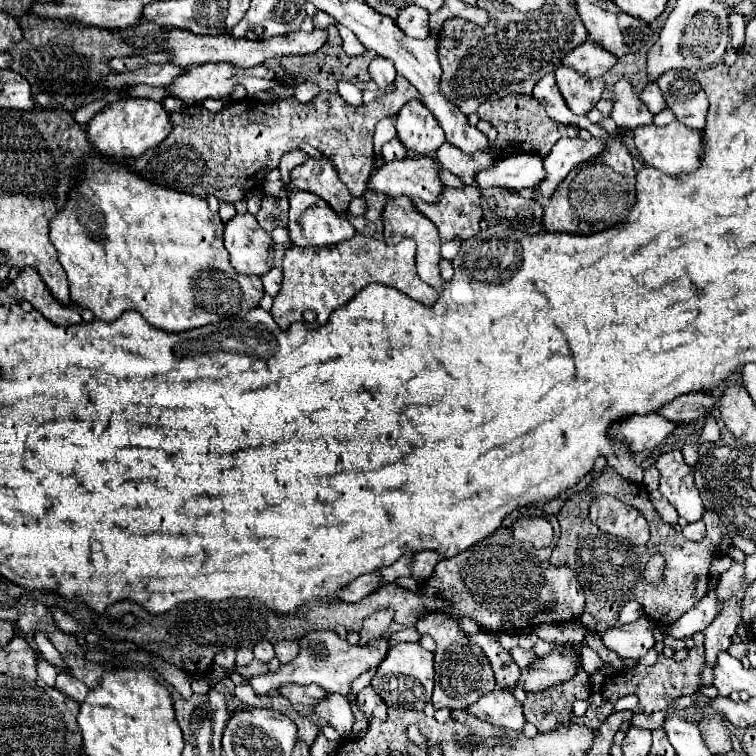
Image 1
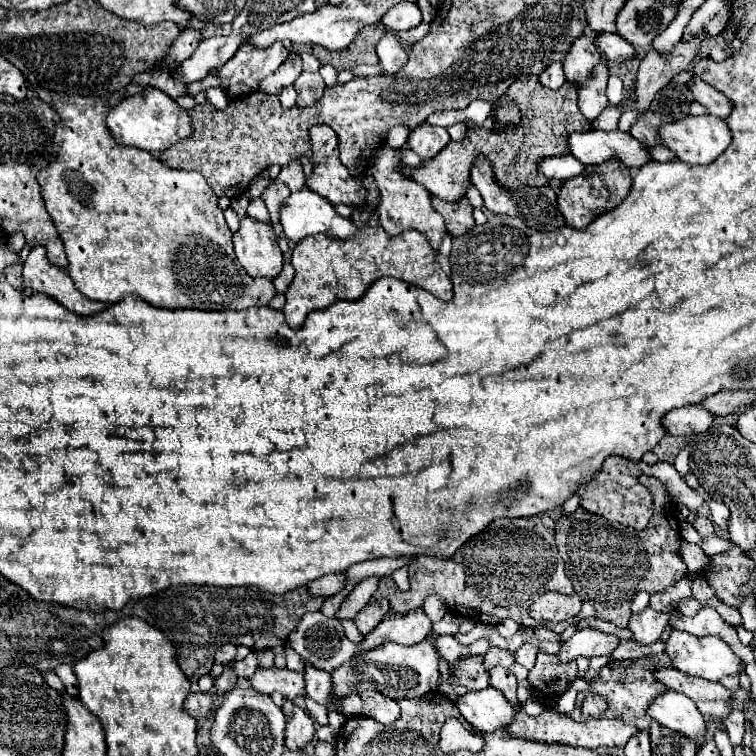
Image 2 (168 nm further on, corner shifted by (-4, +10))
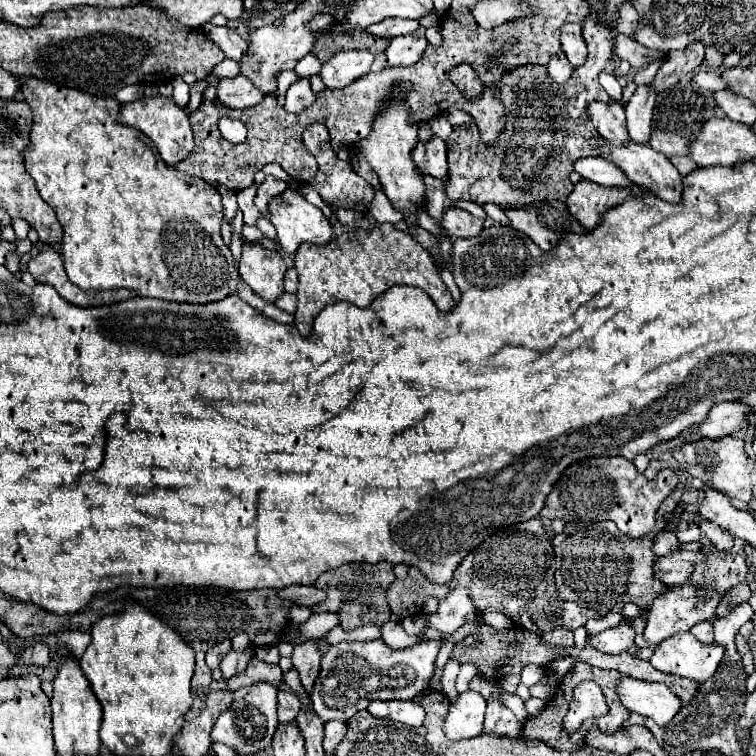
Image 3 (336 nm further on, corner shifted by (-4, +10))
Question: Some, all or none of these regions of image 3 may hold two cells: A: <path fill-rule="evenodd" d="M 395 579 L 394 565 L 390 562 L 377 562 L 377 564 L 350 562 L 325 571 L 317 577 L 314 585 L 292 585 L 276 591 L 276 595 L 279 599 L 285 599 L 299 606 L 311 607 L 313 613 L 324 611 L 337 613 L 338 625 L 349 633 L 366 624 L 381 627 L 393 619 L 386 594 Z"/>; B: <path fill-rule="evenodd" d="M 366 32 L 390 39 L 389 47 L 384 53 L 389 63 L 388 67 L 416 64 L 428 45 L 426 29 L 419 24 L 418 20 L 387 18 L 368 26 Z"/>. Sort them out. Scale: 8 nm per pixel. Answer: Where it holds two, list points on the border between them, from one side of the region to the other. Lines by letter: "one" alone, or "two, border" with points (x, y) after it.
A: two, border (313, 585), (322, 589), (325, 595), (322, 601), (311, 607)
B: two, border (420, 25), (410, 33), (395, 35), (389, 38)

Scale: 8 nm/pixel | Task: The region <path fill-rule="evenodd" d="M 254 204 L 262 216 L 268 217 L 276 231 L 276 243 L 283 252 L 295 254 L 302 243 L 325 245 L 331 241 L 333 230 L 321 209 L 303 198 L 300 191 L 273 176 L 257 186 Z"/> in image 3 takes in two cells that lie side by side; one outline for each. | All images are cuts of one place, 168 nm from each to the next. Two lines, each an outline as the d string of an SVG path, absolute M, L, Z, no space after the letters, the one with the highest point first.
M266 176L265 181L257 186L254 204L262 216L268 217L268 205L271 199L282 194L290 184L273 176Z
M289 186L282 194L270 200L268 219L275 228L276 243L287 254L295 254L302 243L325 245L332 239L330 220L323 216L321 209L305 200L295 187Z

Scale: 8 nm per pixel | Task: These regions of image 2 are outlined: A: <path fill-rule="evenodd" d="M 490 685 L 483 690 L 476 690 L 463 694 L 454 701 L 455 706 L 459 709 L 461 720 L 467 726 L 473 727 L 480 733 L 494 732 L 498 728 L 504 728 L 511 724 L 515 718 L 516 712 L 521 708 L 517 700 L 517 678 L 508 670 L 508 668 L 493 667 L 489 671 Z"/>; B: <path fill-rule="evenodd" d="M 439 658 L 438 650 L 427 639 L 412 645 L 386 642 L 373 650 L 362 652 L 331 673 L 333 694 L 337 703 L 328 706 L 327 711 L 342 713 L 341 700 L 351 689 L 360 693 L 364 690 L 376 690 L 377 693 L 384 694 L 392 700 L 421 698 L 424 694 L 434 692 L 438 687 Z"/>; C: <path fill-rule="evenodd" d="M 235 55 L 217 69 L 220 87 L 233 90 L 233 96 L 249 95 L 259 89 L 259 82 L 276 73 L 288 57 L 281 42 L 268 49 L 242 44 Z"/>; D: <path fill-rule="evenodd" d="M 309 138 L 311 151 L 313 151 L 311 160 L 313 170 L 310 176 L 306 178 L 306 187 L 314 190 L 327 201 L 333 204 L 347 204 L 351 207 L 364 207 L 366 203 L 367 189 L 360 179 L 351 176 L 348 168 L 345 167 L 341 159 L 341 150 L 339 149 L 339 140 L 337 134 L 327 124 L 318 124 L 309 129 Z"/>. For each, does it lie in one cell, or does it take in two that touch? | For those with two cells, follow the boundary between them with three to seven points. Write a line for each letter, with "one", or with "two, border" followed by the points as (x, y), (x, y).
A: two, border (490, 685), (498, 689), (512, 703), (519, 705)
B: one
C: one
D: one

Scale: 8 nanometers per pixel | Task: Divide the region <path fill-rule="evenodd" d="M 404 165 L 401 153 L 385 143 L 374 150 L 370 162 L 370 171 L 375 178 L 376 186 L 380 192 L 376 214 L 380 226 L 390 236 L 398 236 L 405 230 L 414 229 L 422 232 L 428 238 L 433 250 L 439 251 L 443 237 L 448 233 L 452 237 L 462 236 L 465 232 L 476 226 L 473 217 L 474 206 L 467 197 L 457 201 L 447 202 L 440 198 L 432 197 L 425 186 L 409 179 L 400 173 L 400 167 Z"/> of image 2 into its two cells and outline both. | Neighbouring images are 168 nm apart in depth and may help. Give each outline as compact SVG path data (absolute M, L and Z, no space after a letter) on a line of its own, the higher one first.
M385 143L374 150L369 170L373 173L376 186L380 192L376 209L380 226L390 236L398 236L401 232L409 229L418 230L418 232L425 234L433 250L438 252L443 237L447 234L445 221L441 214L433 208L431 203L432 194L429 193L427 188L400 173L402 165L404 165L404 162L401 159L401 153L385 145Z
M432 197L431 203L433 208L443 217L447 233L452 237L462 236L473 226L476 226L473 217L474 206L467 197L459 198L453 202Z

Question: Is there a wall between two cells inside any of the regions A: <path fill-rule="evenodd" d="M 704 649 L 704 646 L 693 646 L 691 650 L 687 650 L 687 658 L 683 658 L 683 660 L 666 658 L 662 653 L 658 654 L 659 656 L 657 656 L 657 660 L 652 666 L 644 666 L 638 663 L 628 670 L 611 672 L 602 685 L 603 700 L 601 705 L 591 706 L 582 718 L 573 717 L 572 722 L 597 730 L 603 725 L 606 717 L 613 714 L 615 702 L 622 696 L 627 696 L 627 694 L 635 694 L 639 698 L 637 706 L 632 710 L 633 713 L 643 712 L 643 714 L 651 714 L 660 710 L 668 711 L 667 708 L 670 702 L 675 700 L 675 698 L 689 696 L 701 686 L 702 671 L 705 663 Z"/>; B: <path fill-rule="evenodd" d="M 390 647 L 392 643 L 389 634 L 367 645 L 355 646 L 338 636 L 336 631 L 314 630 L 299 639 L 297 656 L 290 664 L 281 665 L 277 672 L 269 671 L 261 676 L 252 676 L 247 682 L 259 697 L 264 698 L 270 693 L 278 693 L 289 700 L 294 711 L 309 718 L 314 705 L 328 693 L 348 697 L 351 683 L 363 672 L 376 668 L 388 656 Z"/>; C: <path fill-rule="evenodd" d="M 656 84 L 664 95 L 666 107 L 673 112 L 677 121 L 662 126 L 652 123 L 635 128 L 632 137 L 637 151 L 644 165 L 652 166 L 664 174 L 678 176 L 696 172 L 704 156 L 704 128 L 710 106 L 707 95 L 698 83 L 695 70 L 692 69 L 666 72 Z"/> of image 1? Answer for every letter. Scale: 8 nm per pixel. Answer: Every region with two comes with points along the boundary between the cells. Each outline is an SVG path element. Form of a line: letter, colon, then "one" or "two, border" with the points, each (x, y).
A: one
B: two, border (275, 692), (283, 683), (291, 682), (299, 684), (315, 683), (327, 693)
C: two, border (677, 121), (690, 126), (703, 131)

